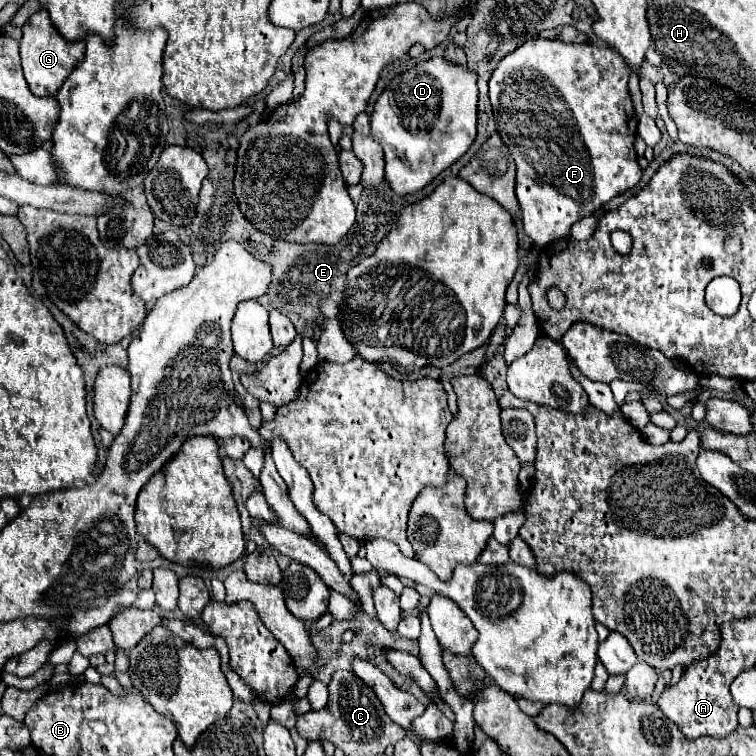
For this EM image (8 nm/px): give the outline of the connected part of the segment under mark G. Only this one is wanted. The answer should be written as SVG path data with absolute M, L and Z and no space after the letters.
M40 10L28 18L22 28L24 36L20 40L20 58L24 68L24 78L32 88L32 94L46 98L54 96L60 86L66 82L68 74L76 68L76 64L84 58L84 42L68 42L54 28L46 10Z

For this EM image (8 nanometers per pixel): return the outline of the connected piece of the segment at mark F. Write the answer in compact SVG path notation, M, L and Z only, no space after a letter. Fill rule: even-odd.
M546 38L526 40L512 54L504 56L504 60L500 60L496 70L492 72L492 78L490 78L490 104L492 104L494 120L496 120L496 126L498 126L496 130L502 136L504 144L510 148L510 154L512 154L512 158L516 162L516 168L518 168L518 174L516 174L516 198L518 198L520 212L522 212L522 224L524 224L526 234L534 240L536 248L542 250L548 244L566 238L568 230L570 230L570 226L574 222L590 216L602 204L606 204L614 196L622 194L624 190L632 188L642 178L642 168L636 162L636 150L634 150L634 138L636 138L638 120L636 120L636 114L634 114L634 108L632 108L632 102L630 102L630 94L628 94L628 76L630 76L628 64L624 62L624 58L620 54L616 54L610 48L598 48L594 44L566 44L562 40L546 40ZM574 130L578 132L584 148L578 148L578 140L574 140Z

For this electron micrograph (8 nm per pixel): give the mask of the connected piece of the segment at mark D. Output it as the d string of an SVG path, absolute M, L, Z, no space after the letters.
M430 58L426 62L416 64L404 74L398 74L386 90L380 94L374 106L374 114L370 118L372 138L382 146L386 160L386 182L390 188L400 194L414 194L428 186L442 170L452 166L476 138L476 74L446 62L444 58Z

